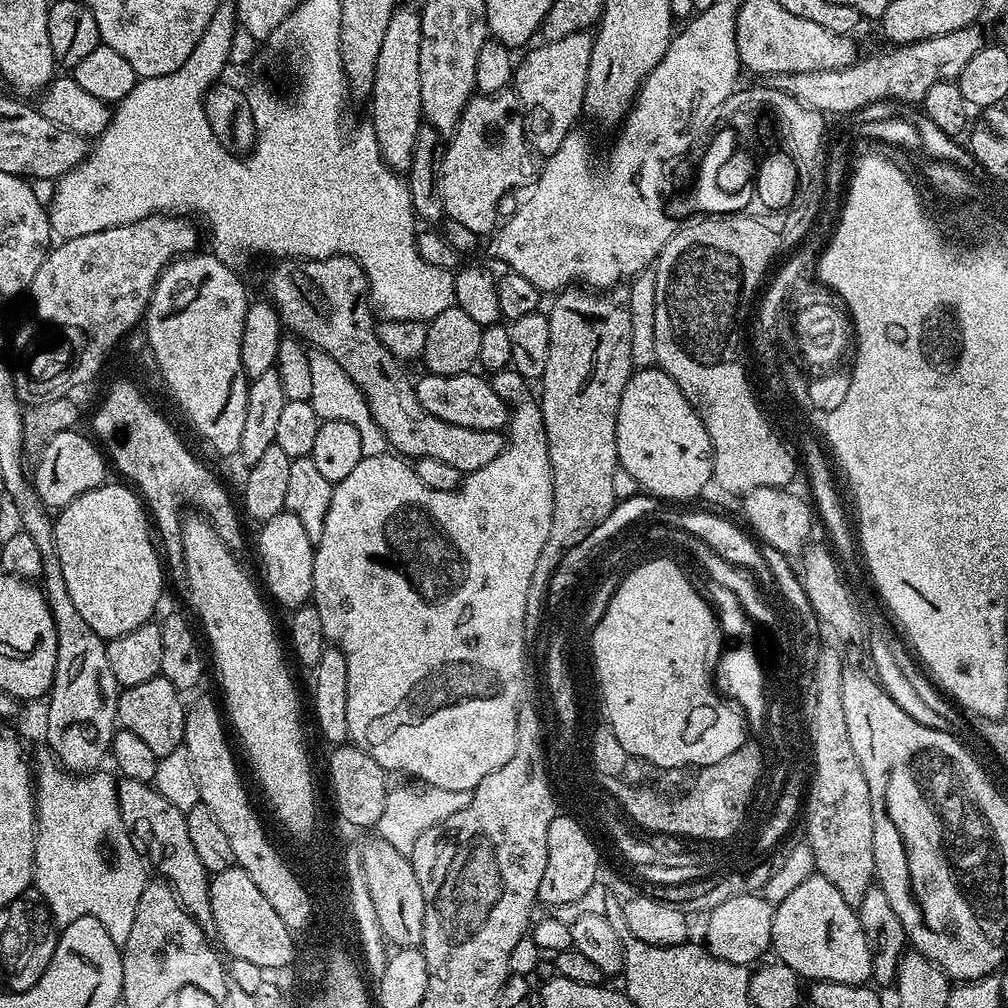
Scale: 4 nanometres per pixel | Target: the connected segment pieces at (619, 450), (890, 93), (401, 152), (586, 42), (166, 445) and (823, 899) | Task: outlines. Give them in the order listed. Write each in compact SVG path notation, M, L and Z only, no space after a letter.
M658 366L637 367L622 390L622 402L618 402L618 418L616 419L616 459L619 467L630 470L630 474L634 474L634 478L639 482L641 489L645 493L651 494L664 502L665 500L688 500L691 496L696 495L696 497L699 497L701 495L699 492L707 486L708 480L710 484L710 481L713 479L712 439L710 438L710 434L706 430L699 412L693 408L692 403L682 394L682 390L674 382L674 378L667 376Z
M967 24L962 30L950 30L938 38L923 40L917 44L901 44L893 52L881 56L859 59L849 68L803 72L793 76L775 77L775 87L790 94L797 102L813 108L821 114L849 112L855 114L860 108L883 100L899 101L904 106L919 105L934 86L944 80L955 81L962 74L962 66L986 46L984 32L976 24Z
M397 7L382 37L382 50L378 50L378 64L374 70L374 86L370 97L372 117L370 123L378 138L380 153L395 172L407 173L414 154L414 137L422 123L420 114L420 79L418 54L422 46L420 13L415 7Z
M575 32L566 34L566 38L540 42L537 48L531 48L523 53L524 61L515 65L514 91L521 105L526 106L524 132L528 135L529 145L537 153L551 154L562 146L566 134L577 127L576 119L584 112L592 36L588 32Z
M124 380L105 394L104 401L92 420L92 428L96 431L95 439L106 449L107 459L116 463L116 468L125 476L125 481L133 480L128 482L135 485L139 495L146 501L167 567L177 570L184 567L182 515L180 516L184 500L189 500L196 507L193 509L203 513L222 542L226 542L233 550L240 550L244 536L240 533L240 520L236 517L236 508L232 505L227 490L220 485L219 478L184 445L183 438L172 429L171 422L158 409L147 404L145 393L133 384Z
M814 874L806 878L806 882L795 887L780 904L774 908L772 923L772 947L776 952L775 959L803 978L805 981L829 980L830 982L846 982L847 984L866 984L872 980L872 955L866 942L866 934L860 925L857 909L838 894L826 878Z

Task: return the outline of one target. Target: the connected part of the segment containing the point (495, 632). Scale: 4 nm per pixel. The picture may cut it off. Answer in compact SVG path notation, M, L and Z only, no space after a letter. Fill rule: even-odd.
M511 366L491 373L490 383L494 394L498 394L498 398L502 398L510 409L506 425L506 443L502 452L498 454L498 458L494 458L494 462L482 466L482 470L467 473L463 477L460 487L452 492L447 492L446 490L430 490L430 486L422 486L422 482L418 482L415 467L399 454L365 456L364 459L358 462L358 466L354 466L354 470L350 470L350 474L346 474L346 478L342 478L334 485L332 497L330 498L330 510L326 510L326 526L322 526L322 538L315 541L314 544L314 586L312 587L311 603L322 617L322 630L324 631L325 641L331 642L335 647L342 650L342 654L346 654L346 678L348 679L346 726L348 727L348 740L355 744L356 747L361 748L366 754L370 754L370 758L374 758L374 762L378 762L378 766L382 766L385 773L405 772L408 776L417 776L420 779L417 781L423 782L425 785L441 788L442 790L466 790L471 792L473 788L478 786L478 782L482 782L482 778L486 778L486 774L494 774L494 770L498 770L506 762L510 762L510 758L516 752L517 715L514 705L515 697L519 693L520 628L525 603L524 597L528 595L530 590L530 578L534 578L534 565L538 563L538 554L542 554L542 548L546 546L546 538L550 538L550 522L554 514L554 482L550 470L550 454L548 453L546 430L542 422L539 399L534 398L533 393L532 396L528 393L529 381L525 380L524 376L518 374L515 368Z

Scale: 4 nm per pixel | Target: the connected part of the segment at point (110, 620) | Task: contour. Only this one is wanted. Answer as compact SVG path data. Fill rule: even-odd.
M105 482L100 487L74 498L64 508L59 509L54 520L56 553L58 562L62 562L66 590L70 590L70 599L74 601L78 614L82 614L82 619L90 625L90 630L94 630L94 634L101 636L105 642L122 634L130 634L130 630L138 630L138 626L149 623L155 617L152 615L156 612L156 603L164 592L165 569L162 567L161 553L150 531L149 513L141 497L131 487L120 484Z

